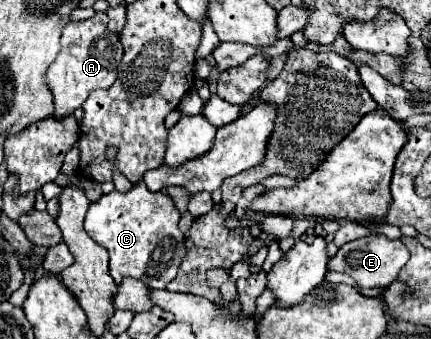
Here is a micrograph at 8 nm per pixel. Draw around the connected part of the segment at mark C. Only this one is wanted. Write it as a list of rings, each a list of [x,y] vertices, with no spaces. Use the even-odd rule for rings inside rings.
[[[140,181],[128,193],[112,191],[92,203],[84,219],[84,229],[108,251],[110,275],[116,285],[120,285],[124,277],[134,277],[144,281],[150,289],[166,289],[186,255],[178,221],[180,213],[172,199],[164,193],[150,193],[144,181]]]

